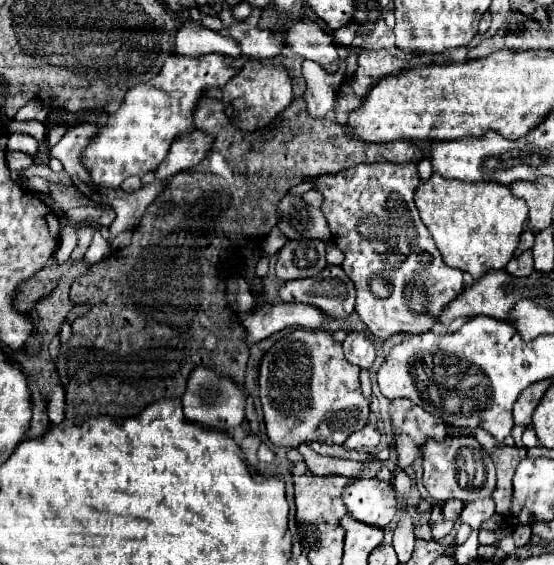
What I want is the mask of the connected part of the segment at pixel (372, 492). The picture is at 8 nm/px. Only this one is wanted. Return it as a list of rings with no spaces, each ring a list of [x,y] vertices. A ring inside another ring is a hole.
[[[377,478],[351,480],[343,490],[343,502],[353,518],[379,528],[387,528],[397,514],[397,492]]]

